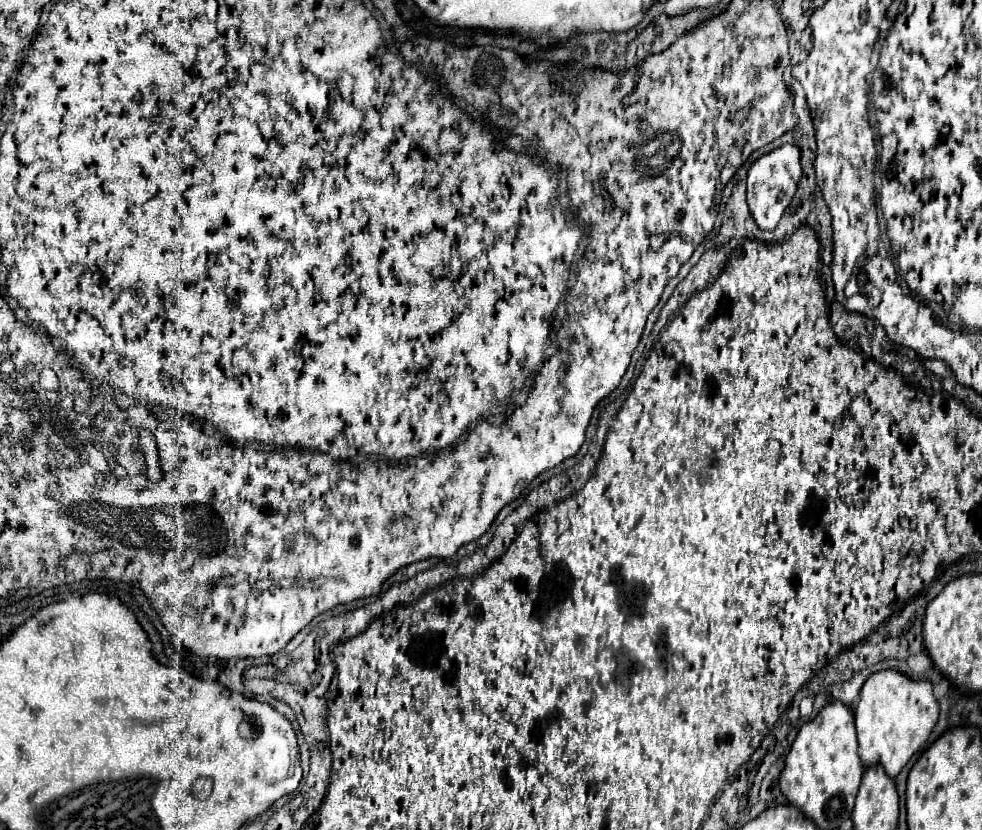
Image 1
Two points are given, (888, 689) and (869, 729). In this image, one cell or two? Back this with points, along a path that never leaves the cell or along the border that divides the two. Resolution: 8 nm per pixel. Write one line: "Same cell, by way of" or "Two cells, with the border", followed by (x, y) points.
Same cell, by way of (888, 715)

